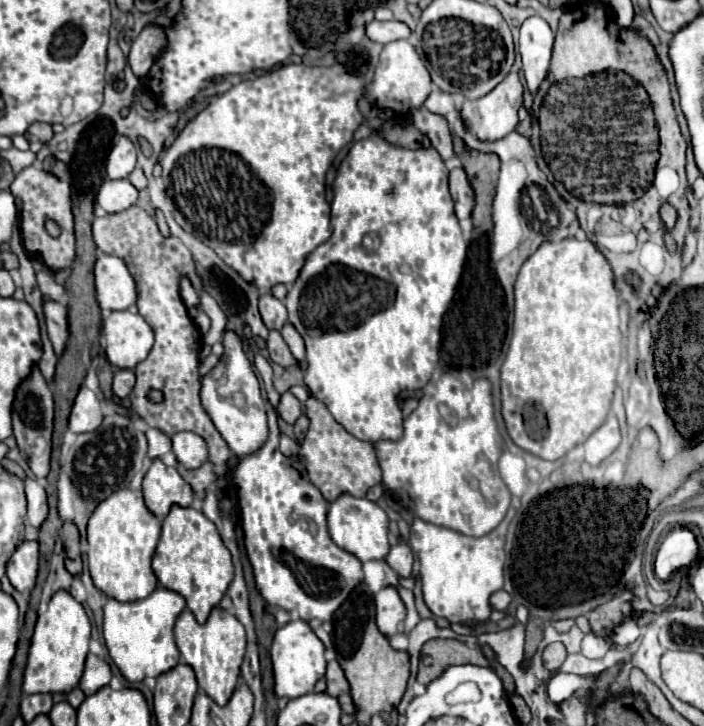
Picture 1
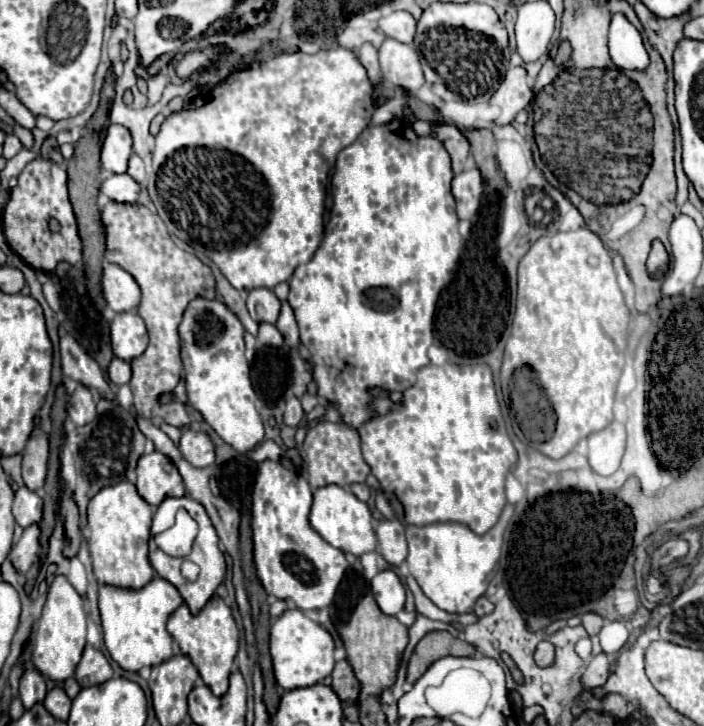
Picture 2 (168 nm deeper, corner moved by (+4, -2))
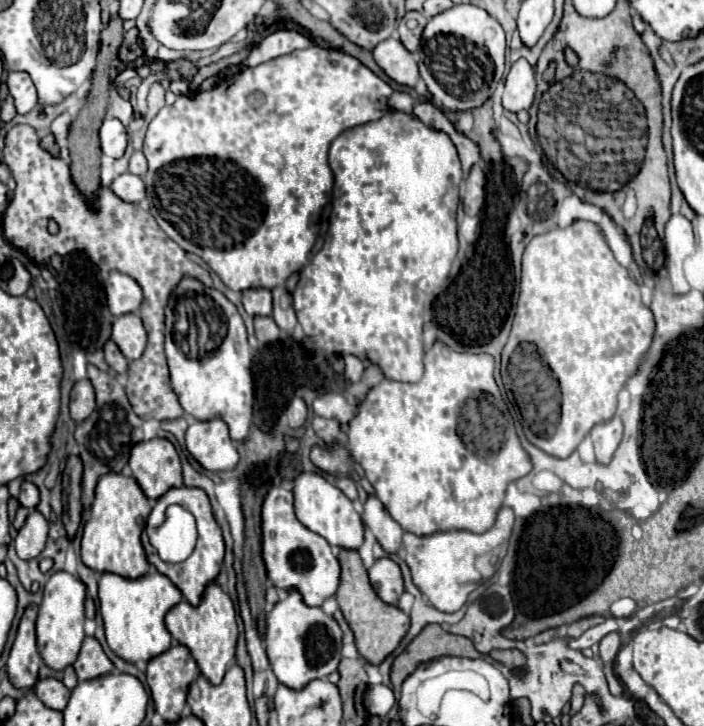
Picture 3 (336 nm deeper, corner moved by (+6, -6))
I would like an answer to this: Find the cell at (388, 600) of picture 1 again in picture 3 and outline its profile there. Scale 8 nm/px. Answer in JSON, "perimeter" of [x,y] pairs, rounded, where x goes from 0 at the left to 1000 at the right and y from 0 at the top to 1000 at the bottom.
{"perimeter":[[[550,767],[533,773],[533,778],[524,784],[524,800],[533,817],[541,822],[541,828],[553,833],[564,833],[567,822],[575,814],[567,778]]]}

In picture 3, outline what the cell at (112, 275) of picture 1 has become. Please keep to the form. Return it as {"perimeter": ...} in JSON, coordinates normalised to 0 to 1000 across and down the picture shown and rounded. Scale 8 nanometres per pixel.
{"perimeter":[[[158,373],[155,387],[149,393],[149,404],[152,404],[152,423],[161,434],[197,431],[203,404],[200,404],[197,390],[186,384],[183,379]]]}

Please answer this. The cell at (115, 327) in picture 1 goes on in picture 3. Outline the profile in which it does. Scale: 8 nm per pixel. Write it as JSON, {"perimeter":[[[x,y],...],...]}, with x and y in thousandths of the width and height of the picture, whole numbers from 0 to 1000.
{"perimeter":[[[180,431],[180,434],[161,434],[158,466],[178,494],[189,497],[197,494],[206,475],[209,475],[209,456],[197,439],[197,431]]]}

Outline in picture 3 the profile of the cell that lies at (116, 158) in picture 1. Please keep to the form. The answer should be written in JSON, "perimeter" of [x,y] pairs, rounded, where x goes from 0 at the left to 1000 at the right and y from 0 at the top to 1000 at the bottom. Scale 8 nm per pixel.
{"perimeter":[[[149,164],[143,172],[143,208],[161,219],[172,219],[180,205],[180,178],[169,164]]]}

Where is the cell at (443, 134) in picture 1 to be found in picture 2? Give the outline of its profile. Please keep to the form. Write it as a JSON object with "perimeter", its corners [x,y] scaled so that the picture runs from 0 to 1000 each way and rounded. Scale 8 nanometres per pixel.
{"perimeter":[[[629,169],[626,178],[615,175],[615,180],[632,197],[632,202],[641,213],[641,222],[643,222],[643,236],[646,236],[646,241],[652,241],[658,236],[658,227],[661,227],[663,216],[669,213],[666,211],[666,194],[661,191],[661,186],[646,172],[632,172]]]}

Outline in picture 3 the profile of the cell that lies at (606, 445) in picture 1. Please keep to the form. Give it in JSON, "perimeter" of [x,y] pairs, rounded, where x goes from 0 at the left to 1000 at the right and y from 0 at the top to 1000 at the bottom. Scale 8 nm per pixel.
{"perimeter":[[[871,574],[862,583],[848,585],[839,594],[839,605],[845,610],[845,635],[851,640],[865,640],[879,610],[882,610],[882,596],[885,596],[885,583],[879,574]]]}

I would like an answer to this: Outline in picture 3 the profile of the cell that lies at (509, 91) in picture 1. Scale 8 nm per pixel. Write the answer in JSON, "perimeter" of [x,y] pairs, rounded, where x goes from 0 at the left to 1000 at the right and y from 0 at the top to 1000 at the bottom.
{"perimeter":[[[737,81],[729,87],[729,92],[720,101],[717,123],[714,123],[714,150],[717,153],[740,153],[751,150],[760,136],[760,106],[757,95],[746,81]]]}

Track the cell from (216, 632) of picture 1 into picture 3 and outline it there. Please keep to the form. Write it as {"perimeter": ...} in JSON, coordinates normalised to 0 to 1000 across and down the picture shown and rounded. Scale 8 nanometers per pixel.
{"perimeter":[[[305,803],[294,806],[286,822],[286,831],[280,836],[271,836],[266,828],[257,828],[234,850],[234,864],[240,866],[240,872],[271,897],[286,930],[300,944],[314,941],[325,913],[331,913],[334,908],[334,888],[337,888],[337,875],[339,875],[334,850],[337,847],[334,847],[331,828]]]}

